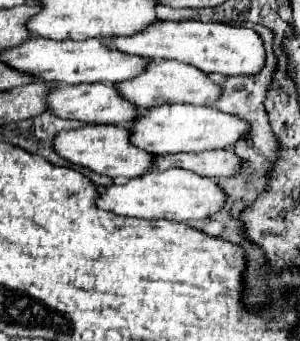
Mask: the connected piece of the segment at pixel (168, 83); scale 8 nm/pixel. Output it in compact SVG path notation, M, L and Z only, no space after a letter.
M150 60L144 72L138 76L114 84L118 94L132 102L136 108L142 110L142 106L158 106L158 102L190 102L196 106L210 106L222 92L222 88L210 80L208 74L202 74L200 70L194 70L194 66L186 66L182 62L174 60Z

